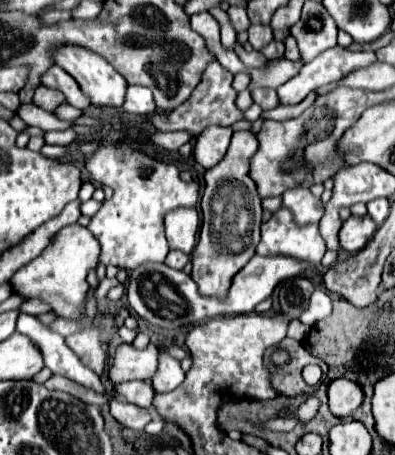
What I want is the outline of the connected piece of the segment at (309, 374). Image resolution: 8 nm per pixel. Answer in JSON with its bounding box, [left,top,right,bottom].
[302,365,322,385]

